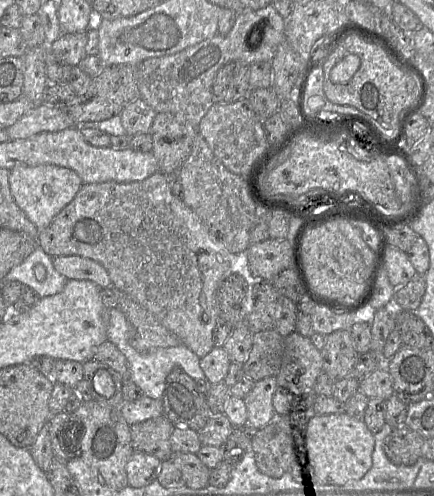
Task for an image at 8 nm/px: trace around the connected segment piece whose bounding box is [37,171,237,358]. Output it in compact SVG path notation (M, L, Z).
M157 171L144 180L130 183L83 184L51 224L39 231L37 241L52 257L76 255L100 263L107 270L112 286L144 307L199 358L215 347L213 331L219 317L217 289L234 269L237 259L214 239L182 198L172 193L164 173Z

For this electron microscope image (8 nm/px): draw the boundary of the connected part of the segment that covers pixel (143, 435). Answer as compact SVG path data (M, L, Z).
M160 415L130 426L130 436L134 452L152 455L160 461L172 459L170 436L173 424Z

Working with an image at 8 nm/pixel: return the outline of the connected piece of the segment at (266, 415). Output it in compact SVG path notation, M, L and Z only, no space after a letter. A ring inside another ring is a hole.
M267 377L254 382L252 389L243 399L247 410L246 428L257 430L274 420L272 397L277 388L275 377Z

